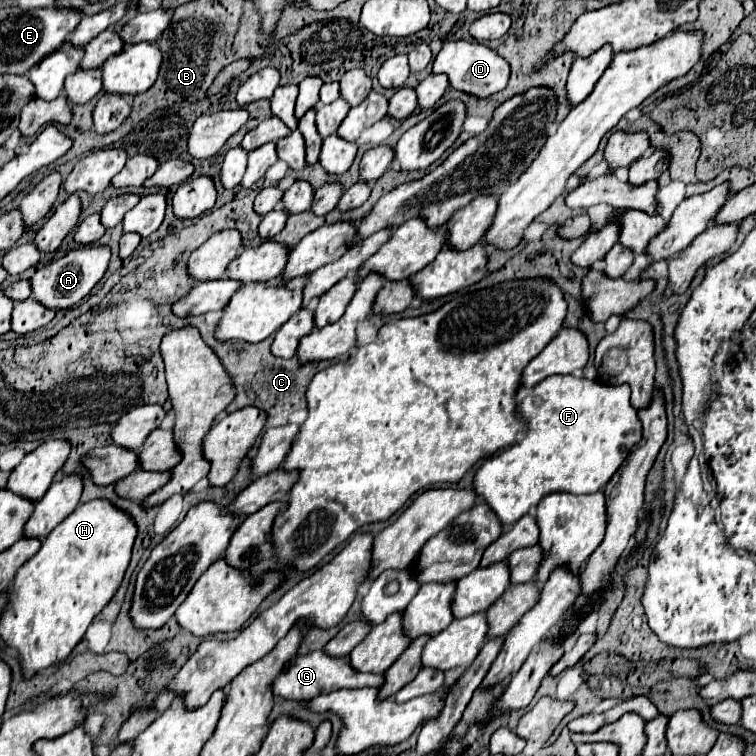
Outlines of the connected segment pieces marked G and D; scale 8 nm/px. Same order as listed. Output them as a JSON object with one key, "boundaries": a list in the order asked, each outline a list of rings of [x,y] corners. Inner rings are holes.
{"boundaries":[[[[312,651],[308,655],[296,655],[286,669],[274,679],[274,695],[282,695],[284,699],[314,699],[322,693],[332,693],[338,689],[354,689],[354,687],[382,687],[386,675],[368,675],[354,671],[350,667],[348,657],[332,657],[326,651]]],[[[448,41],[434,59],[434,73],[446,73],[450,85],[458,91],[472,93],[476,97],[490,97],[496,91],[502,91],[510,79],[510,65],[490,47],[478,41]]]]}

